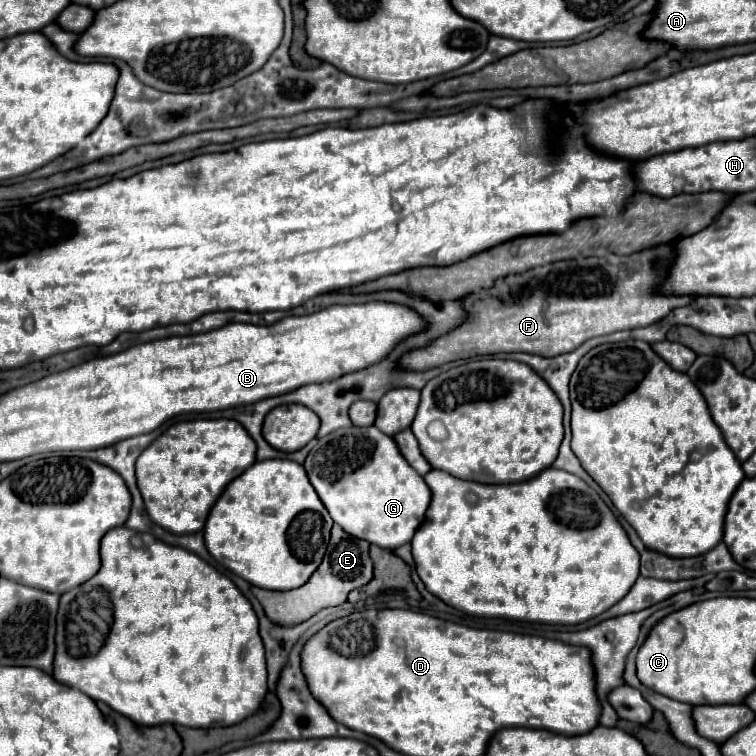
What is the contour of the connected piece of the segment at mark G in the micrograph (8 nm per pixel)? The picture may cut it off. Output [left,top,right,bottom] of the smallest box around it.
[305,428,431,550]

